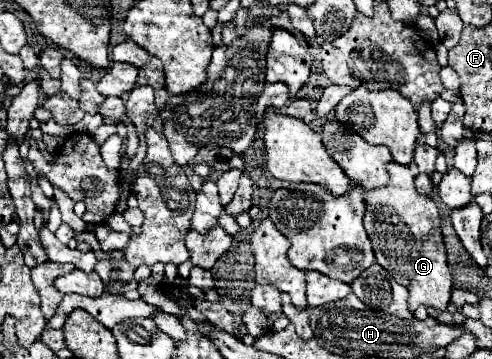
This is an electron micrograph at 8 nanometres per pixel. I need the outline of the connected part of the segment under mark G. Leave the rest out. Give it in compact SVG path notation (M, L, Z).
M388 163L386 171L390 175L388 183L364 193L364 227L372 241L376 263L382 265L400 285L408 287L408 309L412 313L420 305L446 311L450 303L452 275L446 263L446 247L440 233L438 207L430 197L416 191L414 175L410 177L408 167Z

